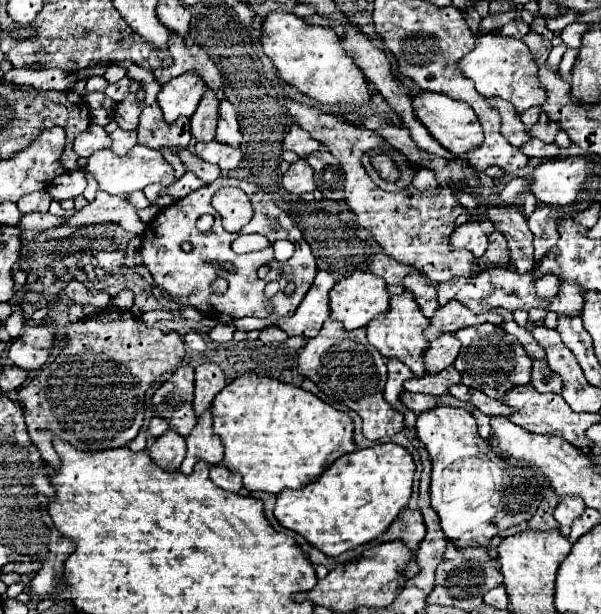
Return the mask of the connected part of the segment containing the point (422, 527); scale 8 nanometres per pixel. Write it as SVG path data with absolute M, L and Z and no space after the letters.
M406 508L400 512L398 520L394 520L394 524L390 524L388 532L382 536L382 542L396 538L396 540L402 540L406 548L418 550L424 536L426 536L426 524L424 524L420 510Z

